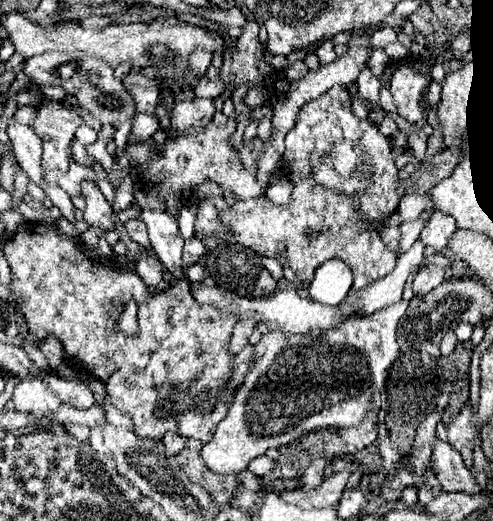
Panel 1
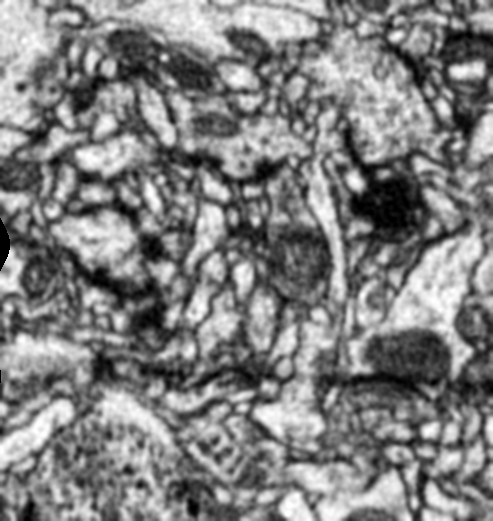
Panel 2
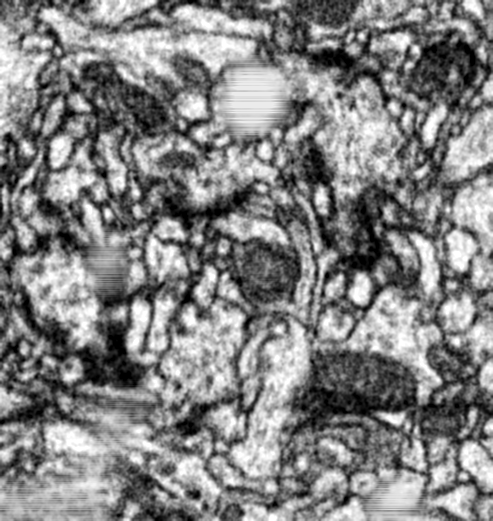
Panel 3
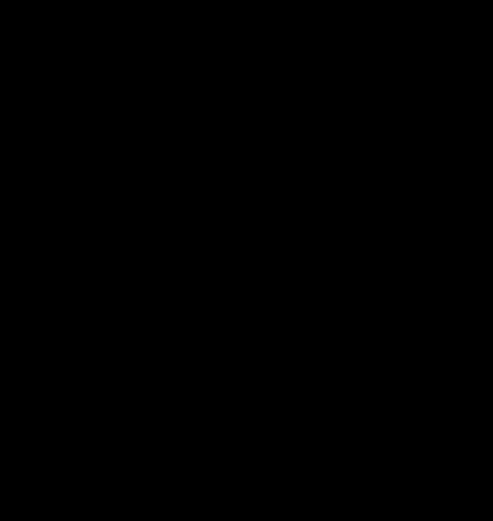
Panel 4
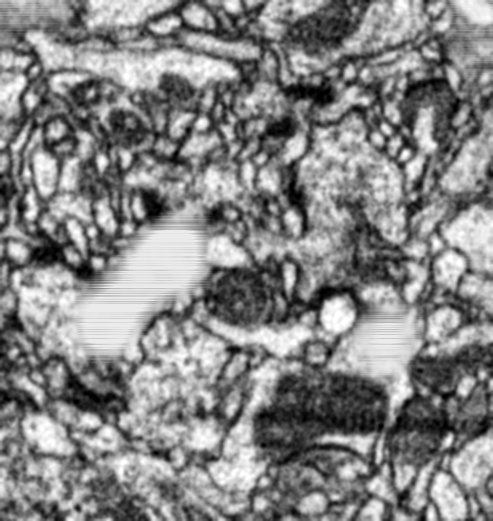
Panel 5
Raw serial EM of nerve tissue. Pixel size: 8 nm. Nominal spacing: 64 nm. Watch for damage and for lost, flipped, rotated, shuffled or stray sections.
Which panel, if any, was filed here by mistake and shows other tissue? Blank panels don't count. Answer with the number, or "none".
none

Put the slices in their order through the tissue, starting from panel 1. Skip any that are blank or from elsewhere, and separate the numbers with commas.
1, 5, 3, 2

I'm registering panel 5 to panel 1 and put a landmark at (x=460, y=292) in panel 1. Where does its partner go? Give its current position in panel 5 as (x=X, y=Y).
(x=481, y=337)

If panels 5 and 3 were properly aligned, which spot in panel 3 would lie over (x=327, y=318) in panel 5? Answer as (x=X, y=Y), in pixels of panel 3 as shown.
(x=351, y=294)

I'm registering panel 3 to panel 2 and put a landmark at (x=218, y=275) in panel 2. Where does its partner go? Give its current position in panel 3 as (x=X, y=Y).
(x=174, y=303)

